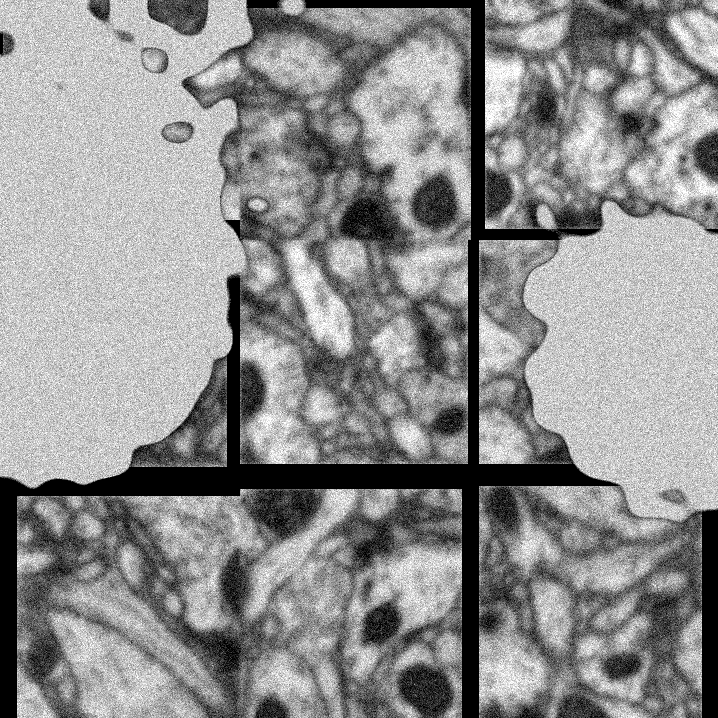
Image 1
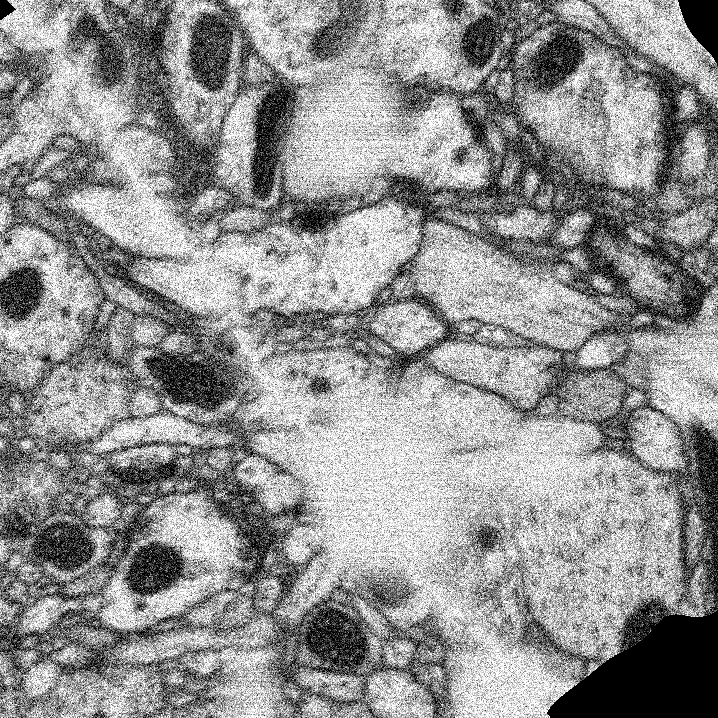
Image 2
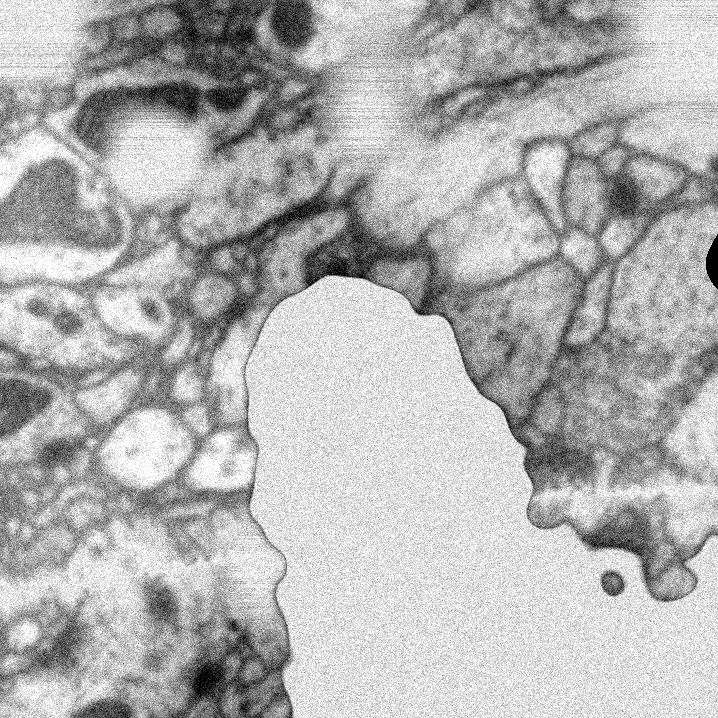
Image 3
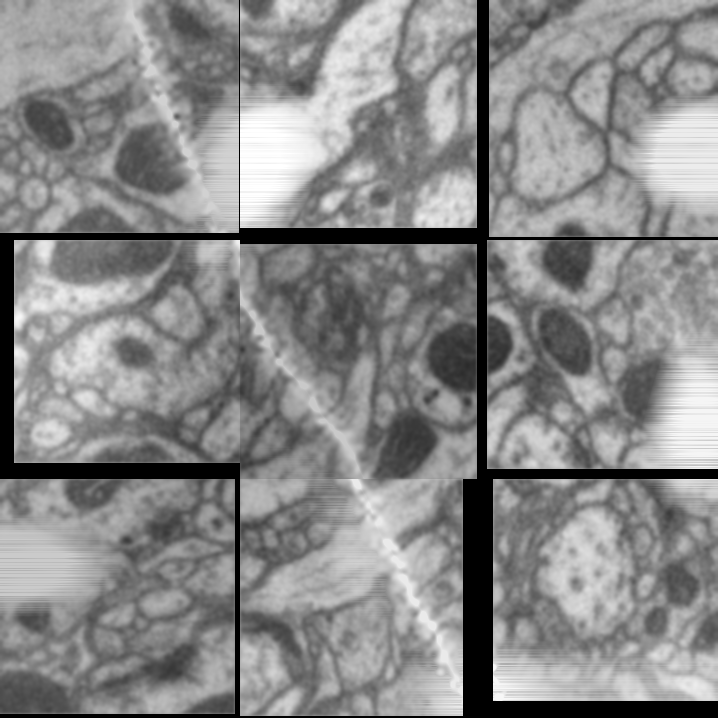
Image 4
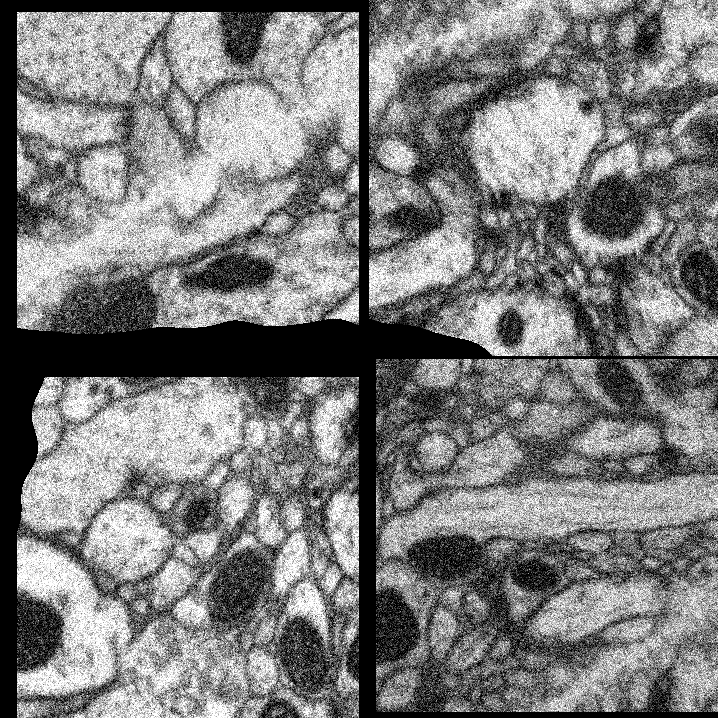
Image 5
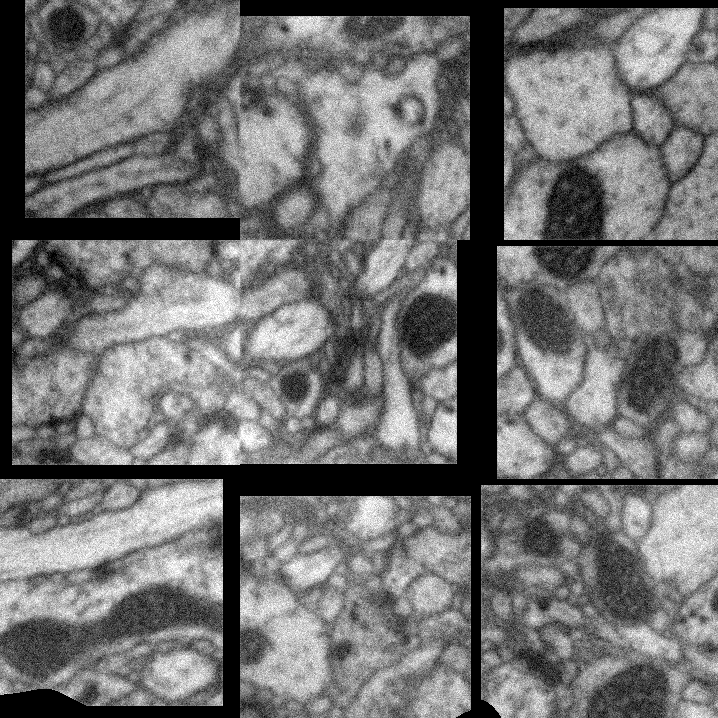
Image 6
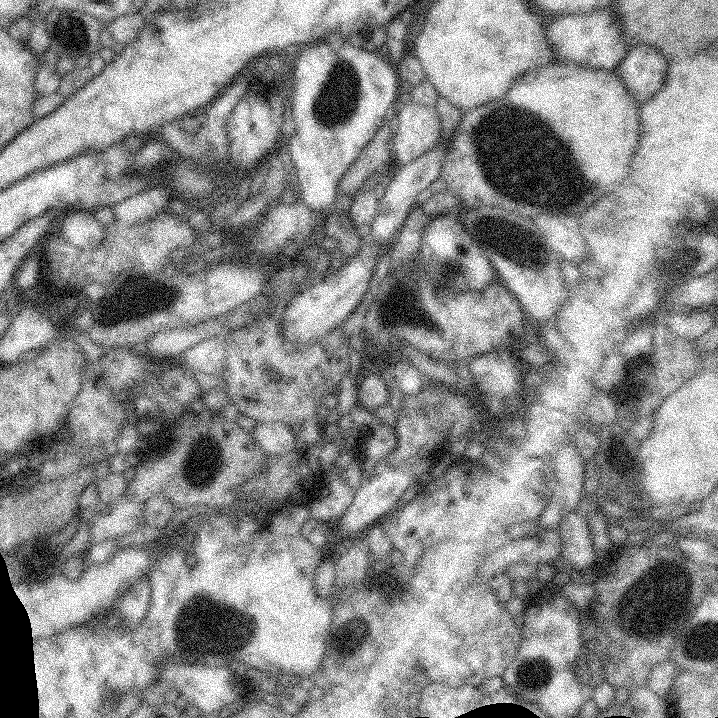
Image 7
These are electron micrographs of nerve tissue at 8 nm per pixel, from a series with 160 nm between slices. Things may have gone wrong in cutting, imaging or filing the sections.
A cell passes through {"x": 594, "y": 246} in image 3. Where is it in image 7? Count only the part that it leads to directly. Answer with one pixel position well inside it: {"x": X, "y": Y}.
{"x": 586, "y": 37}

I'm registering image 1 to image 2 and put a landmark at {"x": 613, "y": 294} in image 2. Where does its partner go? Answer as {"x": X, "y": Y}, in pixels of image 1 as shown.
{"x": 55, "y": 545}

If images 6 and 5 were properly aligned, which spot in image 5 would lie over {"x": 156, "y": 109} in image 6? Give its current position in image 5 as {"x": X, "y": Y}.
{"x": 643, "y": 176}

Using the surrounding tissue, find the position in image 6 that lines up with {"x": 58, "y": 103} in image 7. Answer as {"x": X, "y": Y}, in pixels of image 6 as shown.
{"x": 57, "y": 92}

